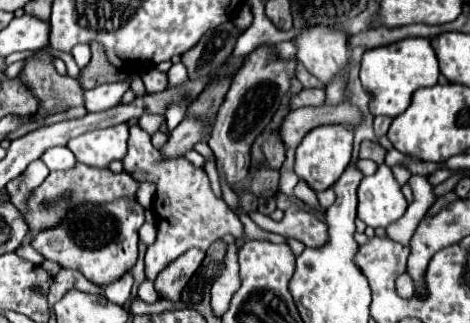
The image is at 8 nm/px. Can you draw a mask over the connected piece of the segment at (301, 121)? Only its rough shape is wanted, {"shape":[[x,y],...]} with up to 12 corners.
{"shape":[[351,103],[289,111],[279,129],[285,147],[297,149],[319,125],[349,123],[361,113]]}

